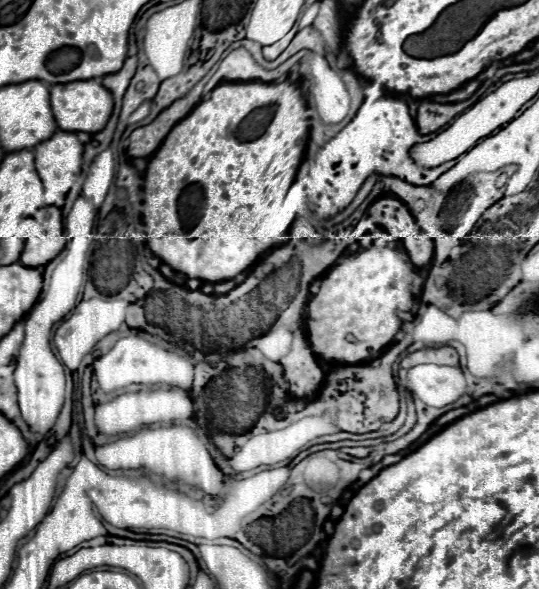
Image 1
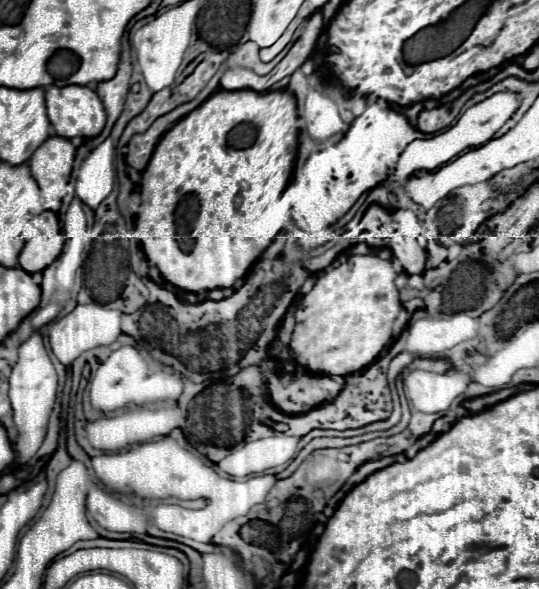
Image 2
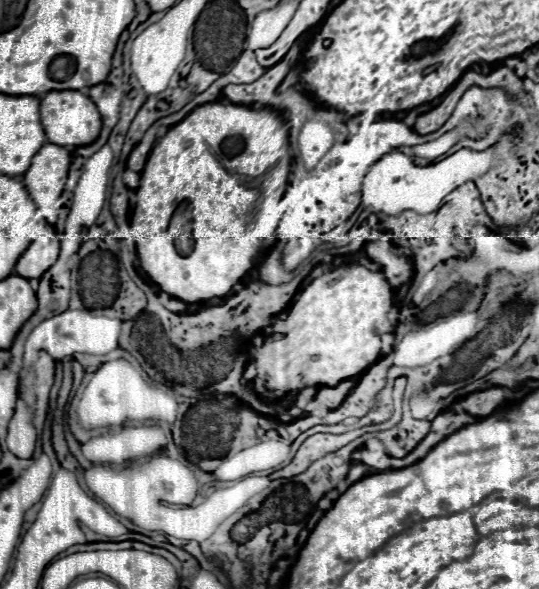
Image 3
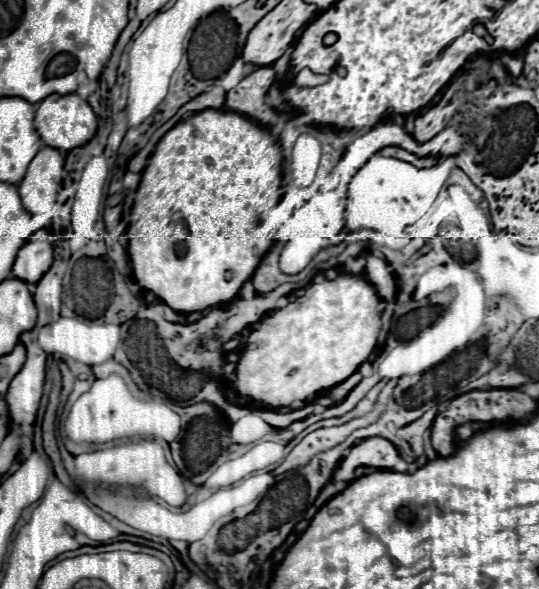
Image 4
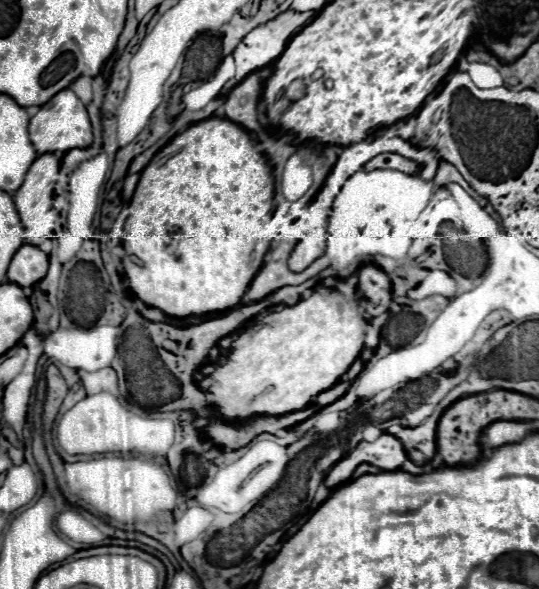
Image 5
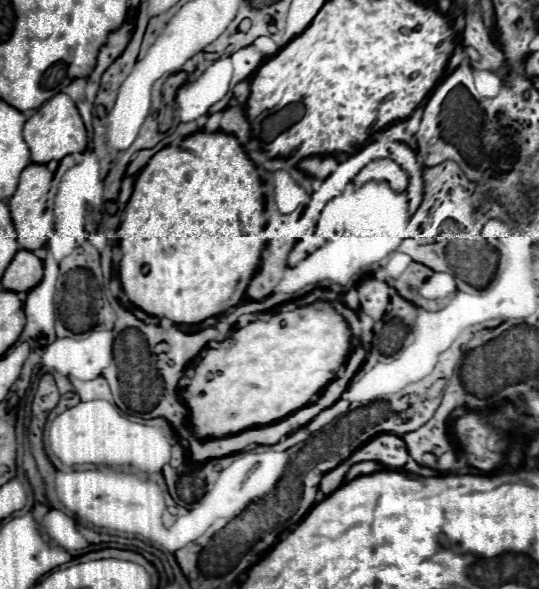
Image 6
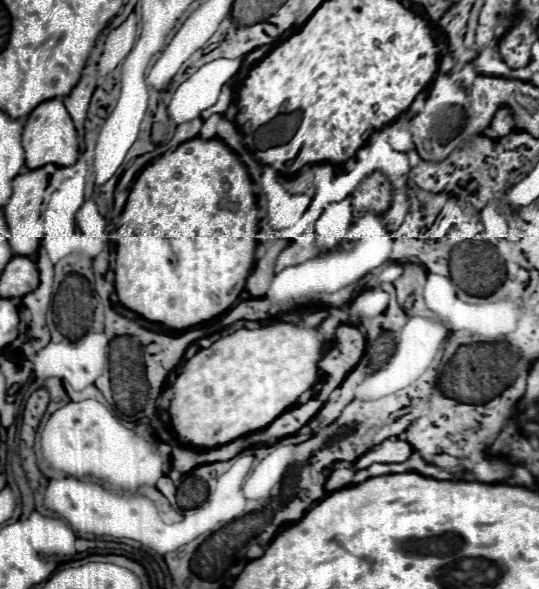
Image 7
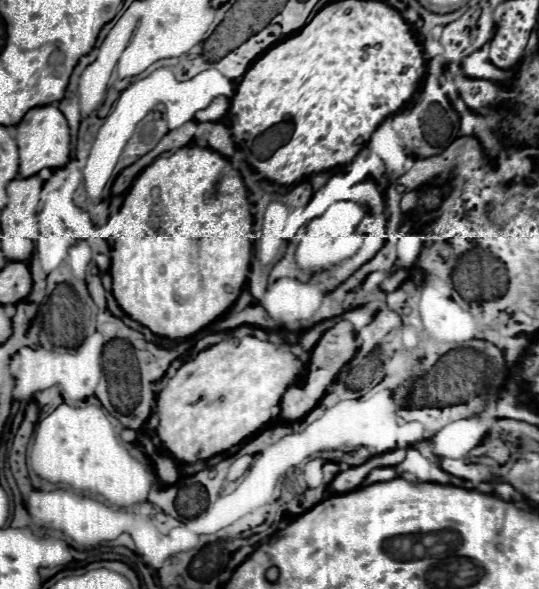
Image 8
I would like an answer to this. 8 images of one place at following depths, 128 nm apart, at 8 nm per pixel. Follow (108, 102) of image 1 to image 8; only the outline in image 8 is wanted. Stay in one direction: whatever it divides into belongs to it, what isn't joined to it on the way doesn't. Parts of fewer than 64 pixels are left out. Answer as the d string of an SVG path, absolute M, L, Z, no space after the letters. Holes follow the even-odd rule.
M54 104L32 108L16 126L16 144L20 156L18 178L30 178L32 174L38 174L44 168L62 168L70 160L68 122Z

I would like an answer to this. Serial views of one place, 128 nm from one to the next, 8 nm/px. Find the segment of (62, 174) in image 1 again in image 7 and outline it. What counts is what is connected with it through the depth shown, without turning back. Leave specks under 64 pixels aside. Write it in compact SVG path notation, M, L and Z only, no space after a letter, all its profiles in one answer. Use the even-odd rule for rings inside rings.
M38 168L38 170L30 170L26 174L20 174L14 178L12 182L12 196L8 200L8 204L4 206L4 216L6 216L6 224L8 224L8 244L12 248L14 254L24 254L30 256L40 248L40 240L42 240L42 226L36 224L40 218L40 206L42 206L42 194L48 186L48 174Z

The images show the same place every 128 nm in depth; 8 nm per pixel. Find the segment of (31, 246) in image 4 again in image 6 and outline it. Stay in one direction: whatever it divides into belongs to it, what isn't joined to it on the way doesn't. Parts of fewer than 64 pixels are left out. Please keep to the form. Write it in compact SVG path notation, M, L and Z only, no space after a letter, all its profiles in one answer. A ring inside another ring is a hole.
M20 250L2 276L2 288L12 292L28 292L42 278L42 260L28 250Z

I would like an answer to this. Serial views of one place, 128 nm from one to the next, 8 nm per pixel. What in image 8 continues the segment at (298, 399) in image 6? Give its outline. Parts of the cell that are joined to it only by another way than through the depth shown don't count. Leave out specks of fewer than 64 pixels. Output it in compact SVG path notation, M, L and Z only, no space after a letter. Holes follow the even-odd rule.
M246 336L240 342L220 342L210 346L208 350L200 352L196 360L186 362L174 378L168 380L166 388L158 394L160 402L156 400L156 414L158 414L158 428L156 434L160 438L162 448L180 464L194 464L198 460L208 460L238 442L242 442L246 436L260 430L264 424L272 418L272 408L280 404L280 398L284 390L292 384L296 384L302 376L306 375L307 362L310 353L296 355L294 352L286 352L282 344L284 339L271 337L266 340L258 340L254 336Z

